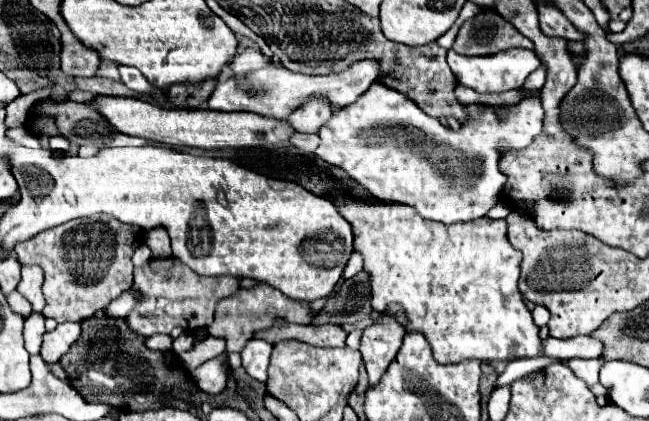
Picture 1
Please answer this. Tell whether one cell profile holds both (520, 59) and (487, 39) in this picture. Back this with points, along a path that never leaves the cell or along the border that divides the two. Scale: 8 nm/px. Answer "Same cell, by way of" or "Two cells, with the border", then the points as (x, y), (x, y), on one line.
Two cells, with the border (452, 49), (454, 49), (458, 54), (471, 57), (491, 56), (498, 54), (498, 52), (518, 48), (533, 50)

